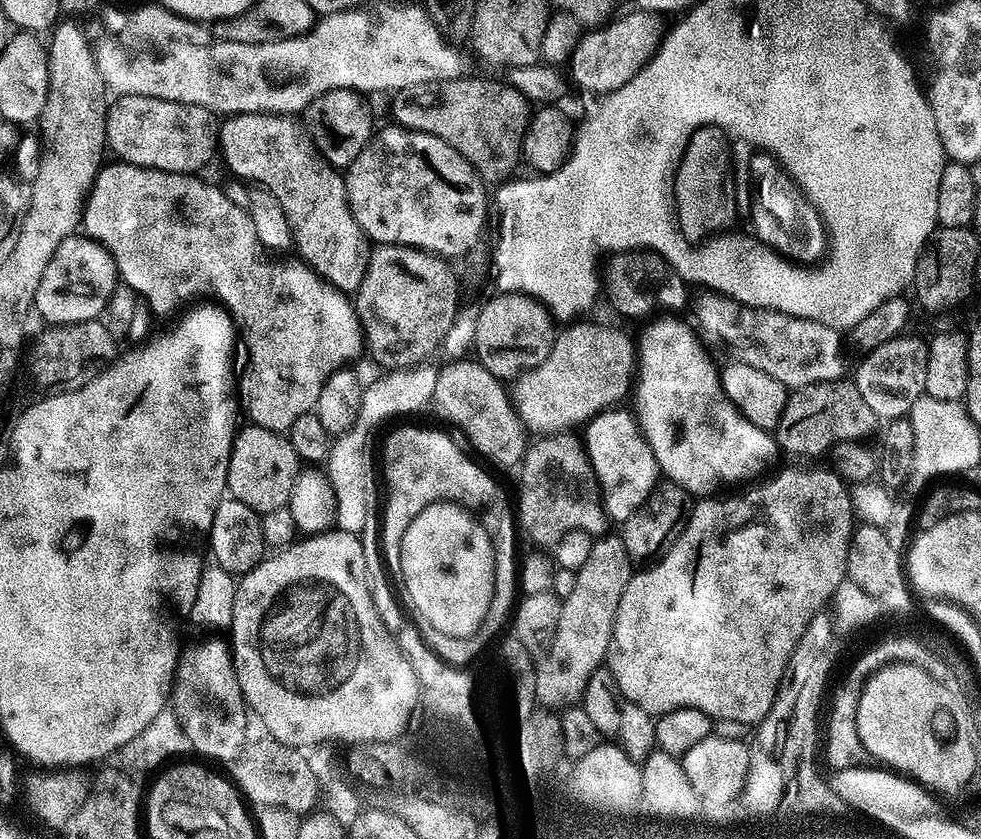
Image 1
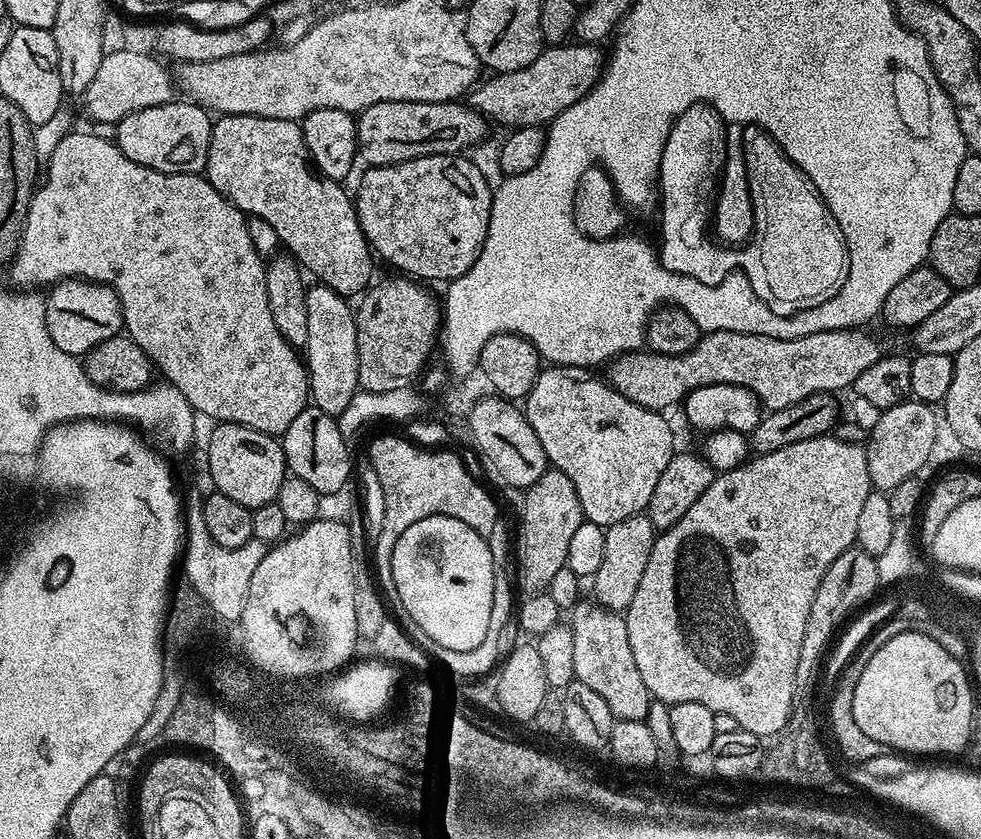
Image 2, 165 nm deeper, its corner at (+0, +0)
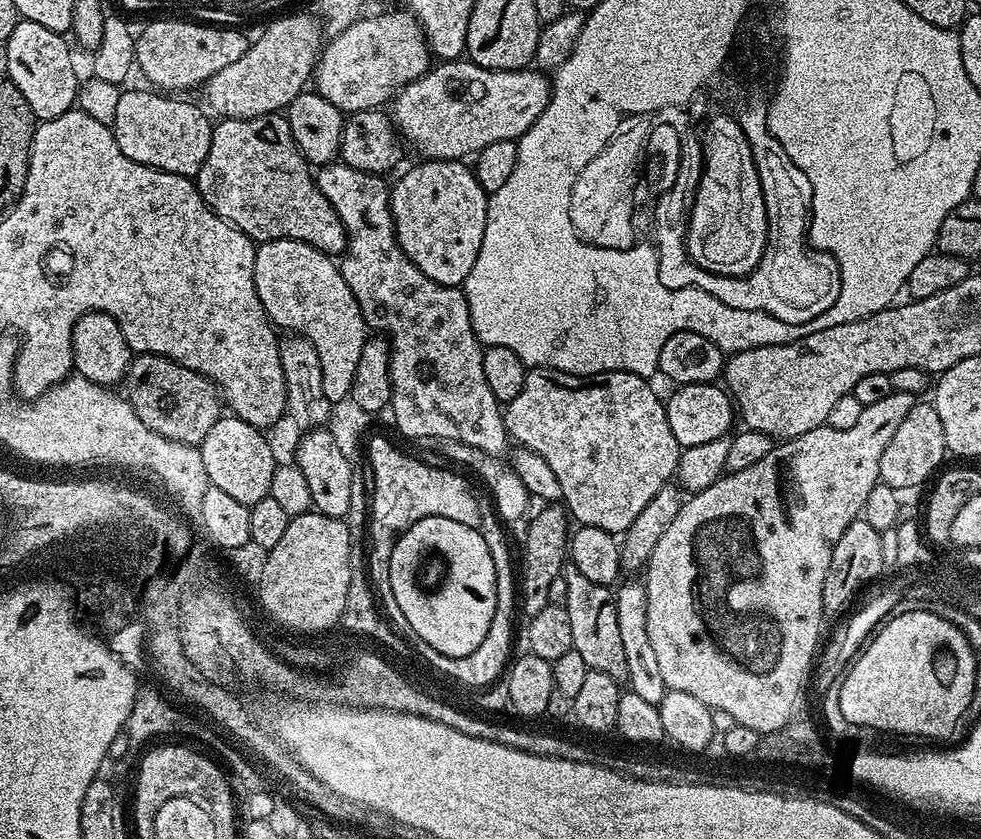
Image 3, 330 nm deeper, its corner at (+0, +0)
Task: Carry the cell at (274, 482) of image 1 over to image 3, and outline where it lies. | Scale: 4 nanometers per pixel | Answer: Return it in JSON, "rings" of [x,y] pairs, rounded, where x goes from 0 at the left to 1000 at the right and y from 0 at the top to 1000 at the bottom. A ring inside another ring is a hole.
{"rings":[[[235,493],[225,495],[224,501],[214,508],[214,517],[210,517],[208,526],[202,530],[213,578],[254,603],[267,598],[267,594],[274,590],[275,574],[283,552],[283,545],[277,540],[269,520],[272,518],[266,511],[255,508],[255,503]]]}

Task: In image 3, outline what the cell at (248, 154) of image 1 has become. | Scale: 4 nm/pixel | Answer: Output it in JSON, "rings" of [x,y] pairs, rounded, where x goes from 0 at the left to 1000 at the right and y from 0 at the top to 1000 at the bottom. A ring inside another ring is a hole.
{"rings":[[[293,137],[228,141],[223,147],[216,154],[210,193],[198,211],[210,246],[259,288],[303,286],[346,306],[355,293],[349,260],[324,226],[319,201],[296,160]]]}

